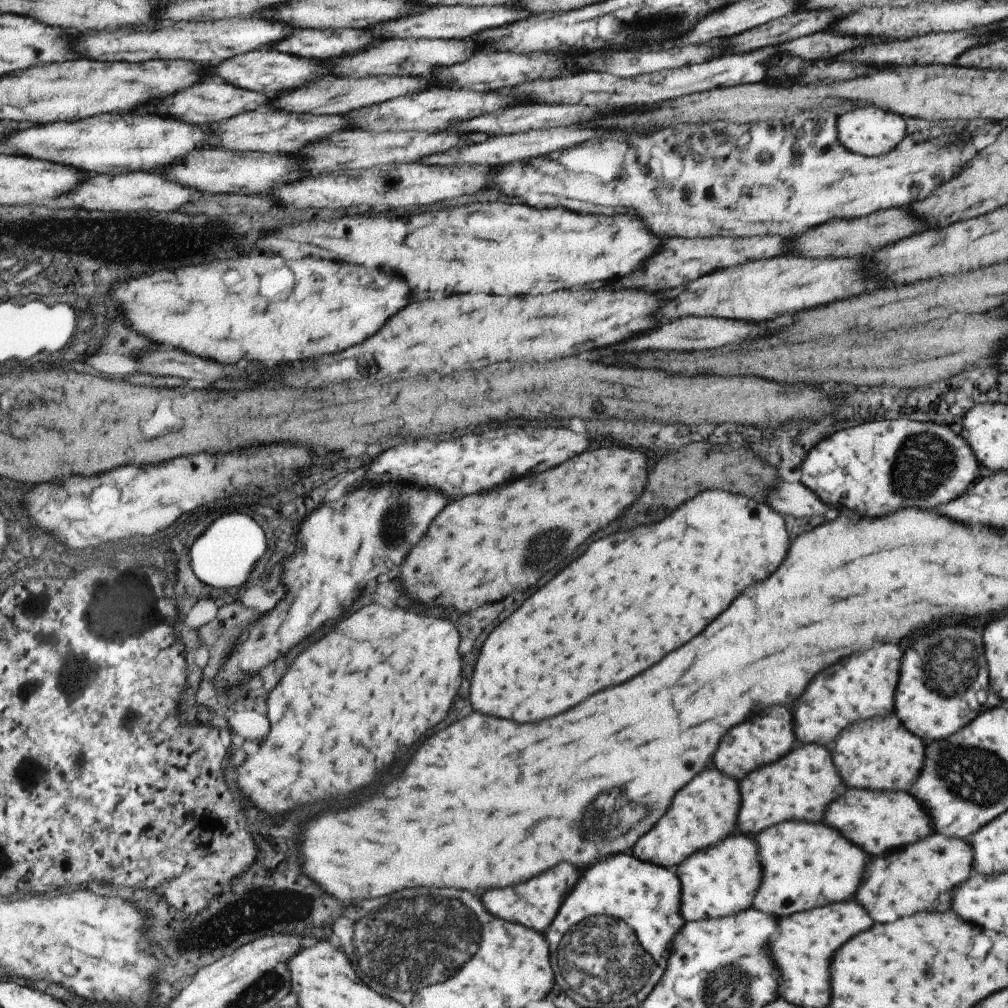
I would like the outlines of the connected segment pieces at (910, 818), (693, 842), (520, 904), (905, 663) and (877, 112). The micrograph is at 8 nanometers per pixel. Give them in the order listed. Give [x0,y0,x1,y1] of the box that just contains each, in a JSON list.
[[825,787,933,854],[631,768,739,868],[481,862,581,932],[895,626,1001,742],[835,106,905,157]]

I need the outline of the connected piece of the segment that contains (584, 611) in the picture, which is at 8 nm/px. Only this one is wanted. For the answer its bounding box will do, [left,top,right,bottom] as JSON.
[469,489,789,722]

